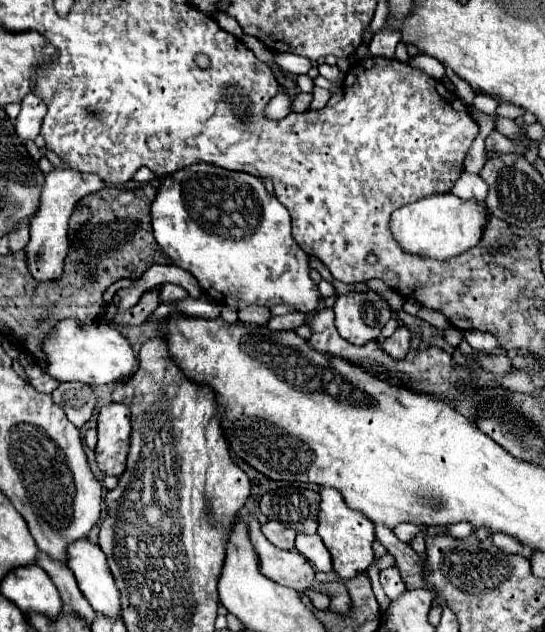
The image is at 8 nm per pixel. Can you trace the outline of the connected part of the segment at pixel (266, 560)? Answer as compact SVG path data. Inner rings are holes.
M244 514L244 520L248 524L250 542L260 558L260 572L266 578L270 578L282 586L294 588L298 592L308 590L308 588L312 588L312 584L318 582L312 566L308 564L308 560L304 560L304 556L300 556L298 552L280 550L272 542L268 542L268 538L262 534L260 522L254 514Z

